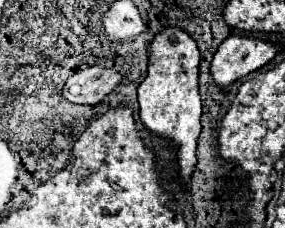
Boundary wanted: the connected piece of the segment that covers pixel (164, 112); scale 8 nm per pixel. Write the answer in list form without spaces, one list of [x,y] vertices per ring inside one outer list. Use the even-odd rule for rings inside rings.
[[[162,29],[148,49],[146,79],[138,87],[140,119],[146,129],[156,135],[170,137],[178,145],[178,163],[182,179],[188,179],[196,165],[196,141],[200,135],[200,93],[198,93],[198,65],[200,51],[196,41],[182,29]]]

